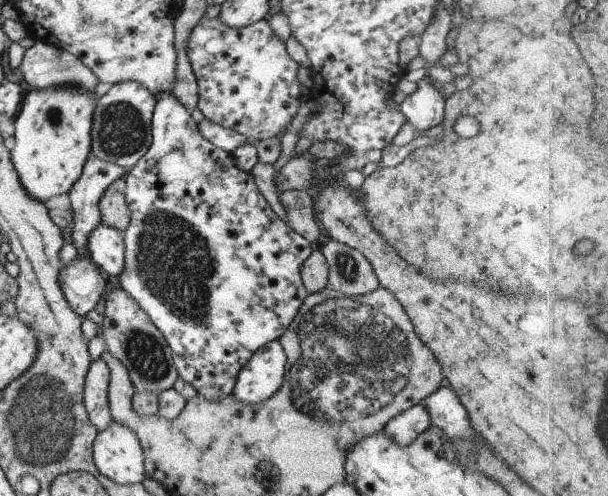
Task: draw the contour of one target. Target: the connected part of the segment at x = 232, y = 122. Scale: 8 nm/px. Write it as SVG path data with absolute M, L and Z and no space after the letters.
M201 17L189 31L185 52L198 90L196 107L204 118L242 134L247 141L257 142L281 135L301 106L298 65L287 55L284 43L264 19L241 28L231 28L217 17Z

